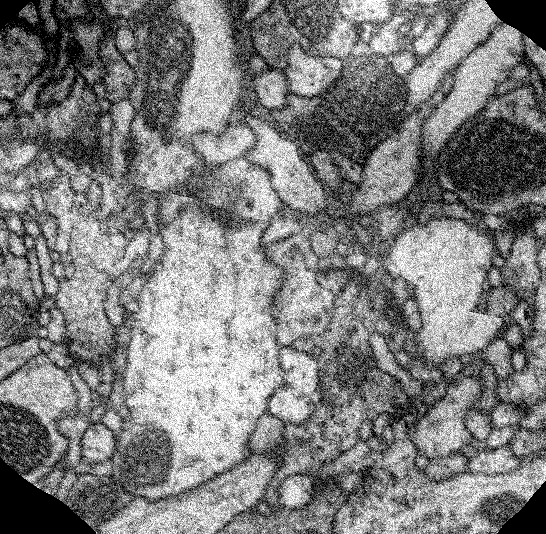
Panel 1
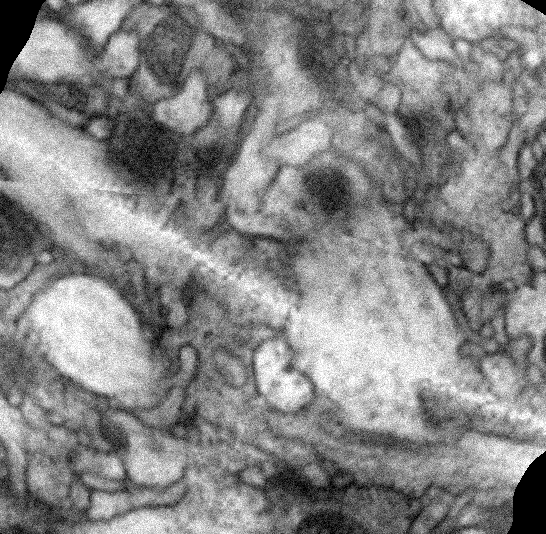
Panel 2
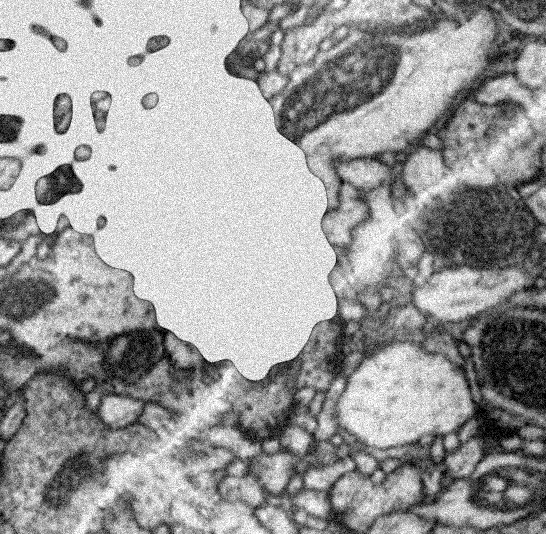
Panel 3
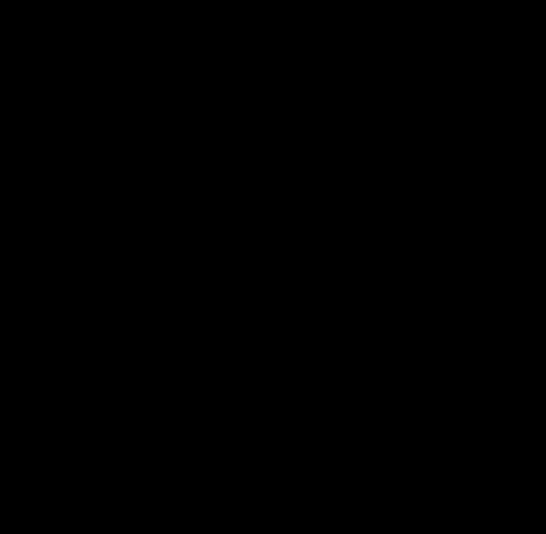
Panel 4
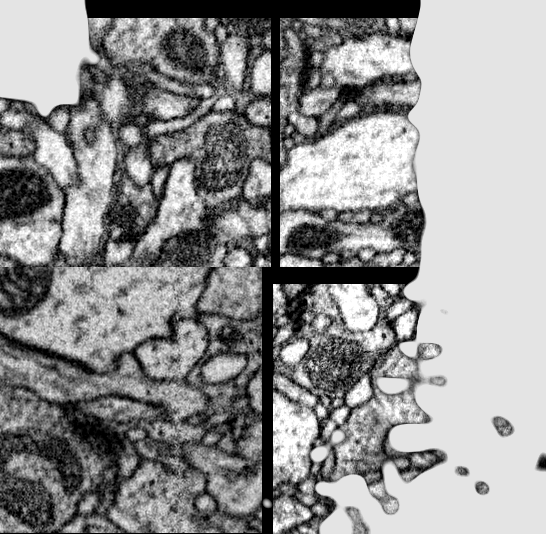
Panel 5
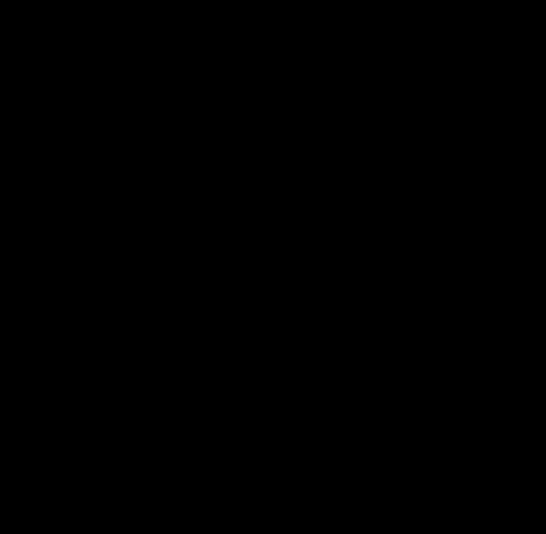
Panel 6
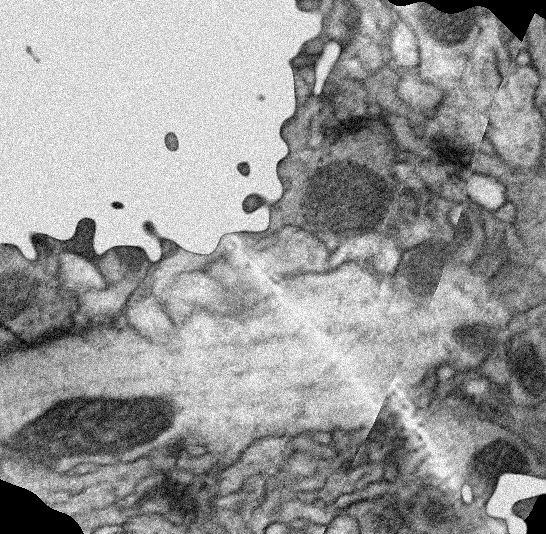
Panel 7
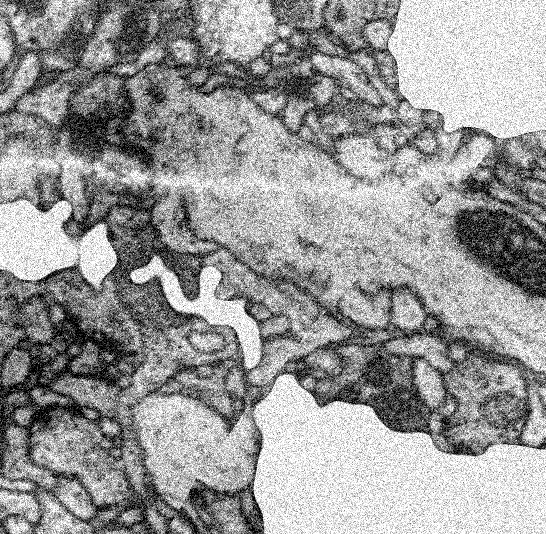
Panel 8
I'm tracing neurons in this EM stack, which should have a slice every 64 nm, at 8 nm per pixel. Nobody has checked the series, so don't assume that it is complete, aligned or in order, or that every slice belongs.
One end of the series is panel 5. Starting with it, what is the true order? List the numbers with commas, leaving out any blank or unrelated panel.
5, 2, 1, 3, 7, 8

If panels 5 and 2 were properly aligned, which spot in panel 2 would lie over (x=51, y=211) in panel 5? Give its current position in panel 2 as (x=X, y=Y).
(x=288, y=183)

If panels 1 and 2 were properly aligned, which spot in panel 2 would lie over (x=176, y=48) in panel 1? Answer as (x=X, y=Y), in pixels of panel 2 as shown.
(x=305, y=45)

